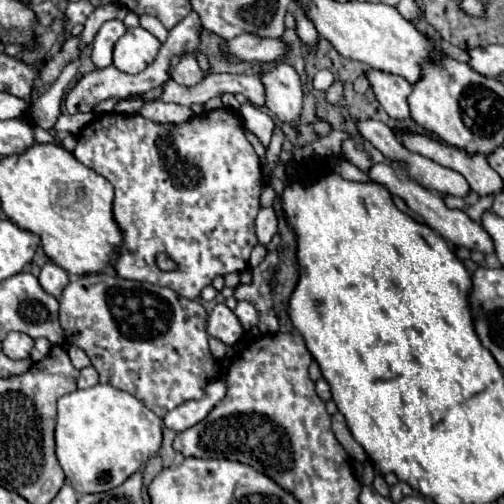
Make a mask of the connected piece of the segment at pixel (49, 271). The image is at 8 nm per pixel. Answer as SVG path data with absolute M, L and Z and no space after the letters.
M46 262L46 264L42 266L42 272L40 272L38 280L40 280L40 286L44 288L44 292L48 292L48 294L54 296L54 298L60 298L62 288L64 288L66 282L68 282L68 272L62 270L60 266L52 264L52 262Z

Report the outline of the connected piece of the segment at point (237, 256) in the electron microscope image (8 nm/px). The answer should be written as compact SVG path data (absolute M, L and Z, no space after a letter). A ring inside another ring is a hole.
M226 108L202 112L182 126L156 124L140 114L124 116L110 112L96 116L82 128L74 156L114 186L112 212L122 232L122 246L110 264L120 278L172 288L180 296L196 300L202 288L212 284L216 276L248 268L250 252L258 244L254 220L260 210L258 198L264 178L260 158L242 128L240 116L234 110L226 112ZM158 254L170 256L176 262L176 270L160 270L156 264Z

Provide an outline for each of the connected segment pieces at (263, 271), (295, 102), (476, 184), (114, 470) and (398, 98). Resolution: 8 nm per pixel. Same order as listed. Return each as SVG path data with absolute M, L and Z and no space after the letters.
M270 252L266 256L266 260L254 270L252 282L238 284L234 288L234 298L236 300L248 300L248 302L256 304L256 310L258 310L262 322L268 320L268 334L278 332L278 320L274 316L272 294L270 294L270 284L268 284L268 274L272 274L276 264L278 264L278 254Z
M278 62L276 66L260 72L264 84L266 108L280 120L296 126L302 110L302 80L298 72L288 62Z
M396 128L394 134L410 152L422 154L446 168L460 172L468 180L470 188L480 196L502 192L502 178L490 168L484 154L468 154L462 148L452 148L450 144L444 144L438 138L430 138L426 134L396 132Z
M110 384L76 390L58 400L56 456L78 494L98 494L120 486L160 450L160 442L160 418L132 394Z
M368 68L366 76L370 80L370 86L382 104L382 108L388 112L390 118L394 120L404 120L410 116L408 110L408 94L412 92L412 84L404 80L402 76L392 76L388 72L380 72L376 68Z

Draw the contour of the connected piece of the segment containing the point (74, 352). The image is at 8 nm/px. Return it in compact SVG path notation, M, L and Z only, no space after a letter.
M70 346L70 348L68 348L68 354L70 354L72 364L74 364L78 370L82 370L82 368L90 366L90 358L88 358L88 356L86 356L86 352L84 352L84 350L80 350L78 346Z

